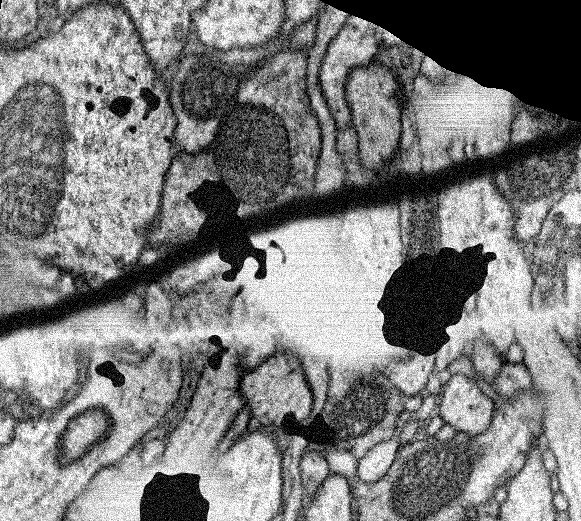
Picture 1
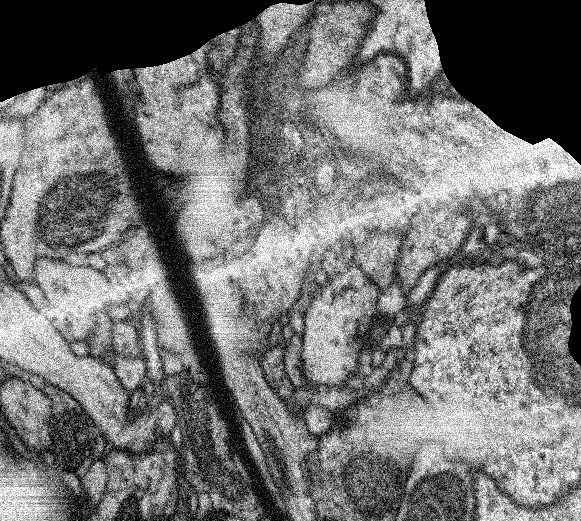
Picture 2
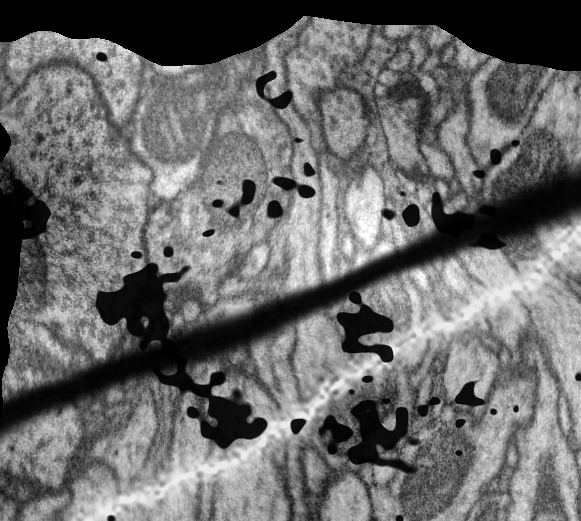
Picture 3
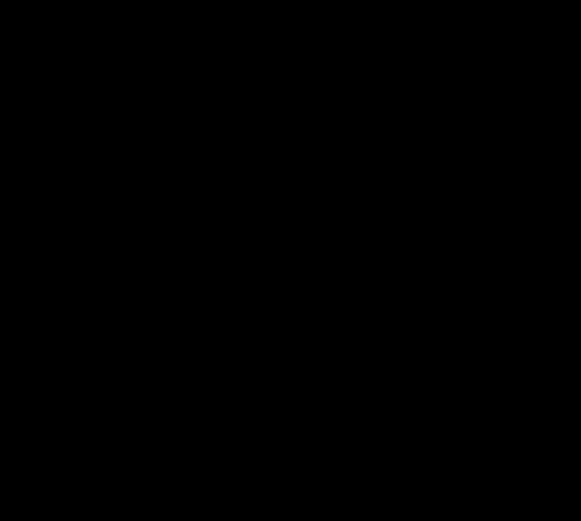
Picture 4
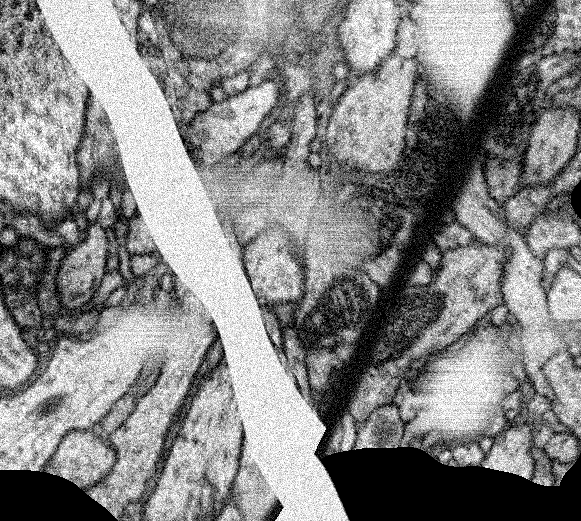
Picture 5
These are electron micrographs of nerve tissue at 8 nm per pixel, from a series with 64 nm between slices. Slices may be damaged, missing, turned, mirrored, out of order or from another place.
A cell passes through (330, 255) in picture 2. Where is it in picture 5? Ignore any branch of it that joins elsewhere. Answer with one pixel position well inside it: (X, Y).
(161, 298)

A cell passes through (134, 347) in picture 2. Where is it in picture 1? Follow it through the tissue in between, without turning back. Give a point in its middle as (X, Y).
(487, 363)

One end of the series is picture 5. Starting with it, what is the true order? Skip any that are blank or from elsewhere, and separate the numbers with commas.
5, 1, 3, 2

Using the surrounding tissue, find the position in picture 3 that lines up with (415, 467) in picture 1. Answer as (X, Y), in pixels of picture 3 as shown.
(428, 459)

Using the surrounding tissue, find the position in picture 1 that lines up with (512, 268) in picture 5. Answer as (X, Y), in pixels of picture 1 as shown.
(564, 408)

